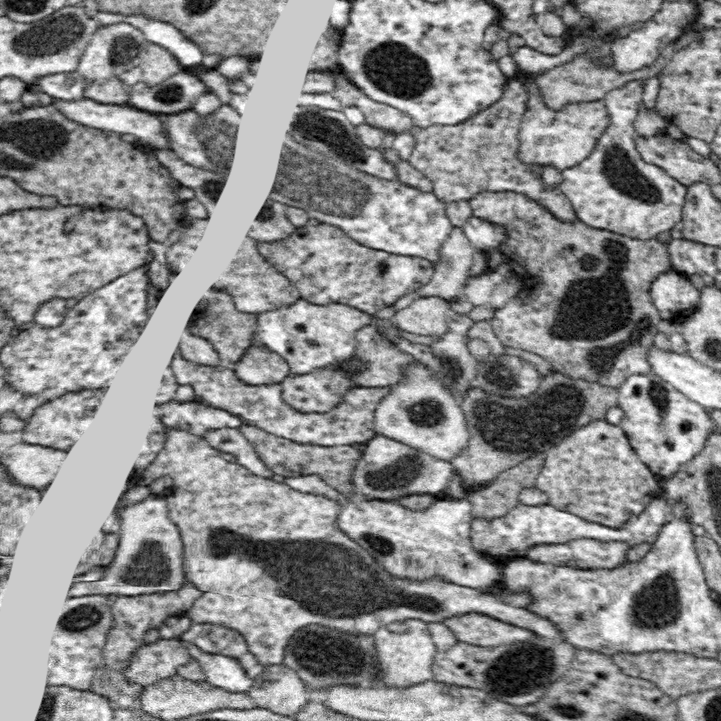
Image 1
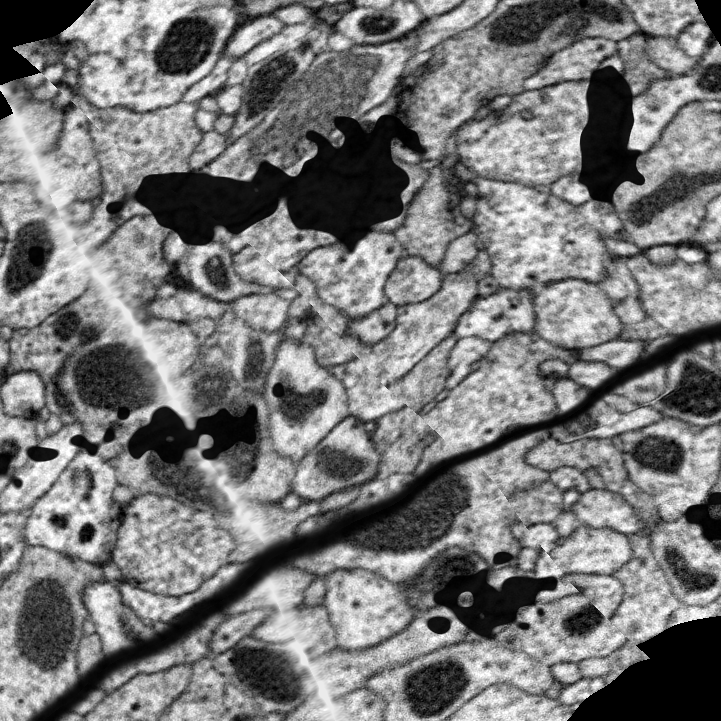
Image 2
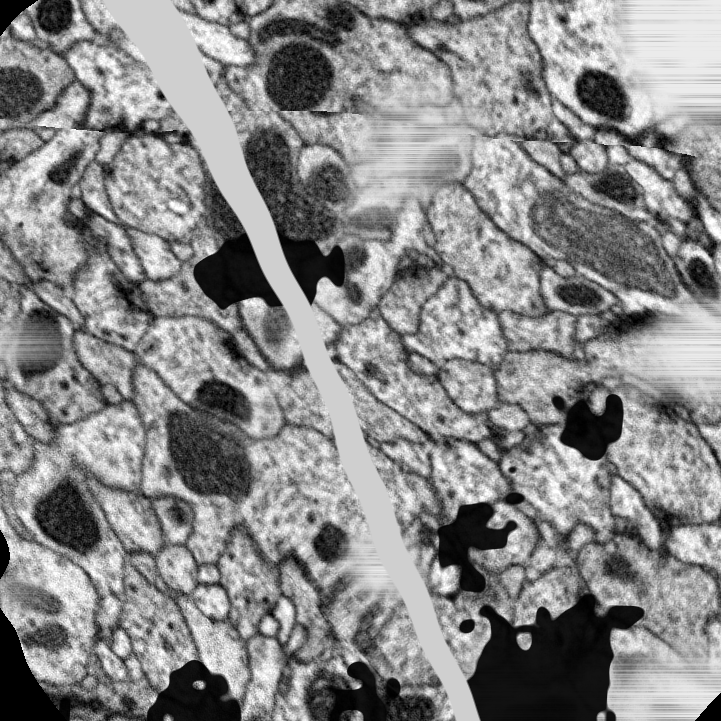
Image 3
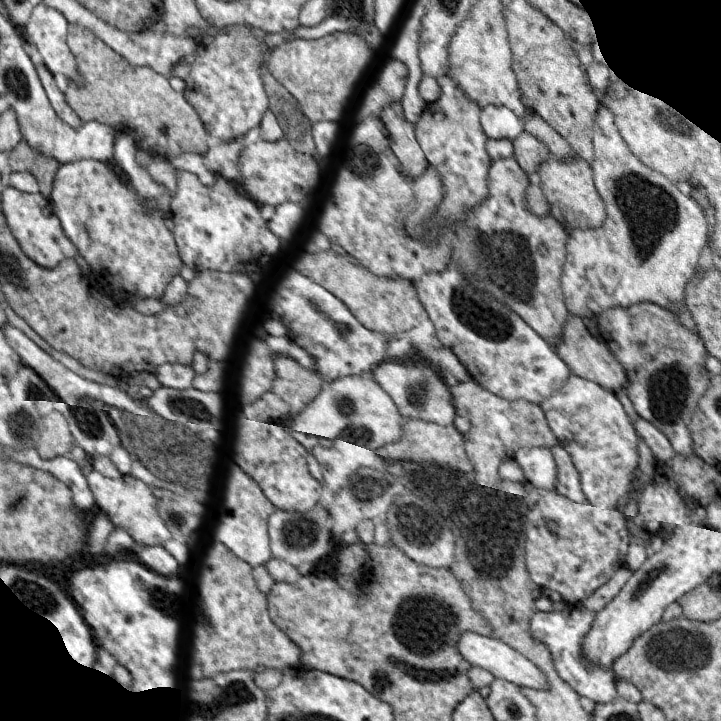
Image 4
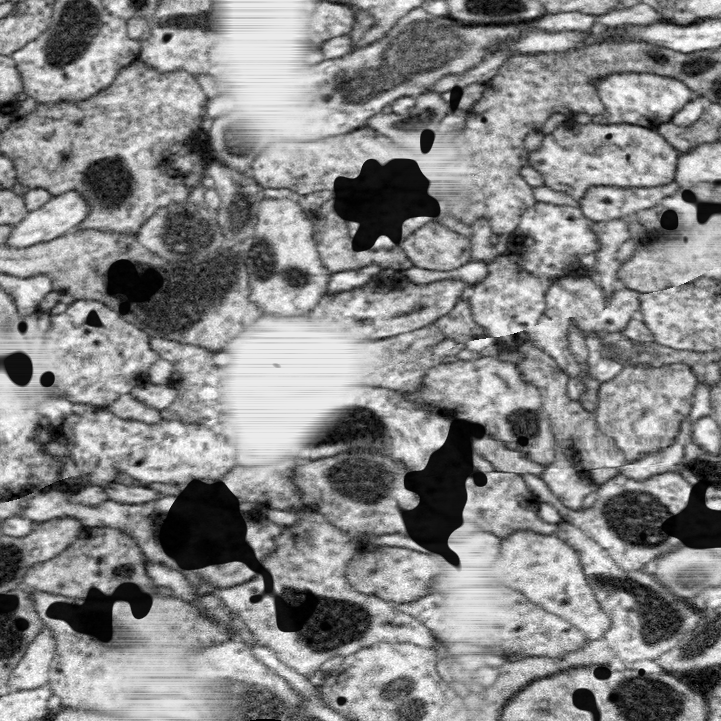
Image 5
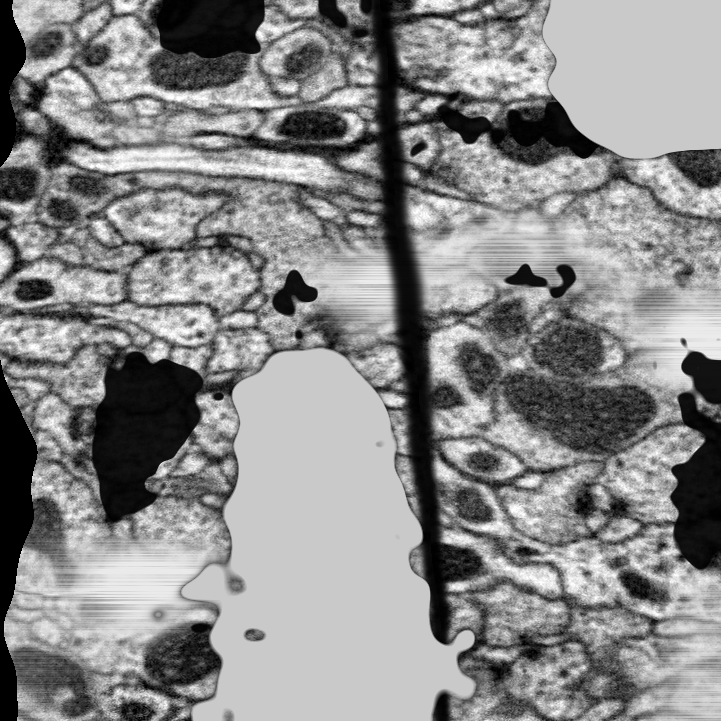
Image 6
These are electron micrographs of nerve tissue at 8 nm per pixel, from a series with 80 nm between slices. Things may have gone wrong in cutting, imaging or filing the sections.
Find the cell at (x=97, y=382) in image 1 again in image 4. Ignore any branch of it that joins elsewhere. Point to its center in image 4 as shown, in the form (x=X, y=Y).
(x=221, y=230)

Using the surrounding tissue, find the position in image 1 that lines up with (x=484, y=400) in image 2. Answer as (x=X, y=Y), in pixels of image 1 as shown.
(x=233, y=495)

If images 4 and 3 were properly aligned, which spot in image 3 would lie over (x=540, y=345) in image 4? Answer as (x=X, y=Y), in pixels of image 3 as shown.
(x=164, y=377)

